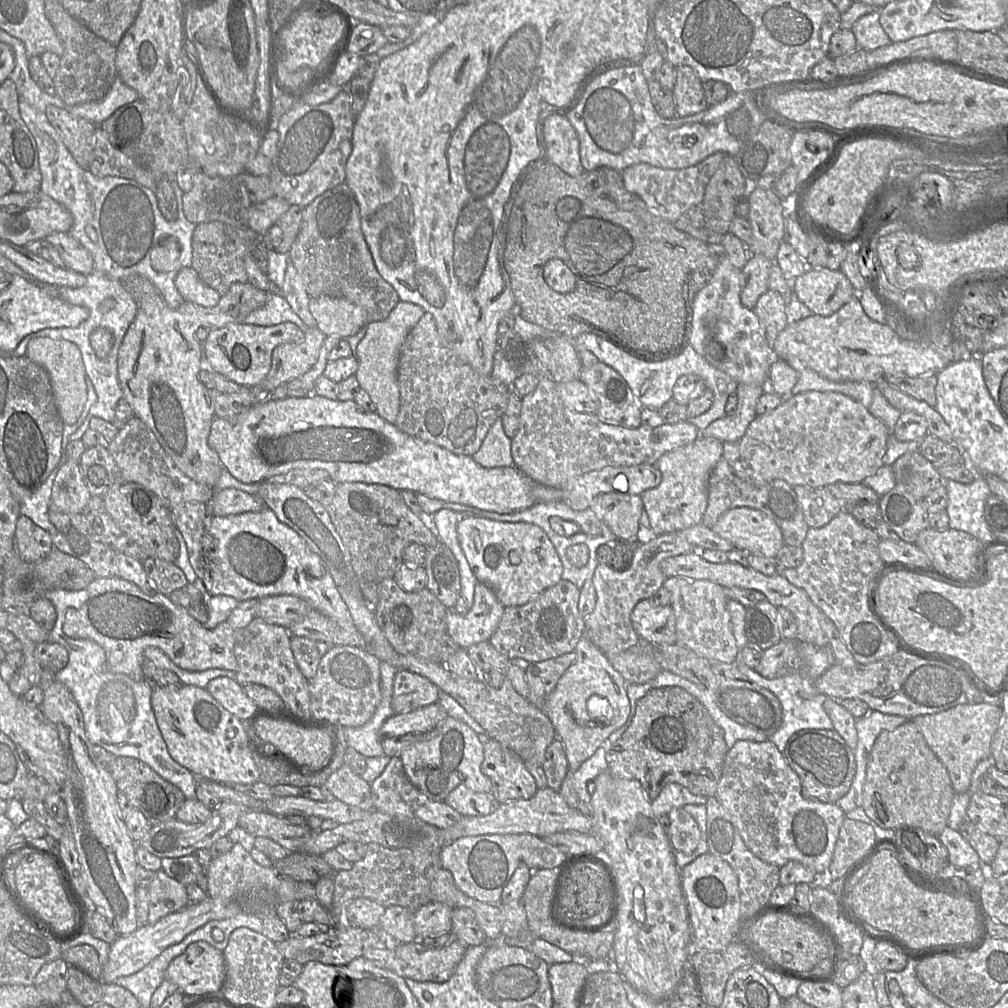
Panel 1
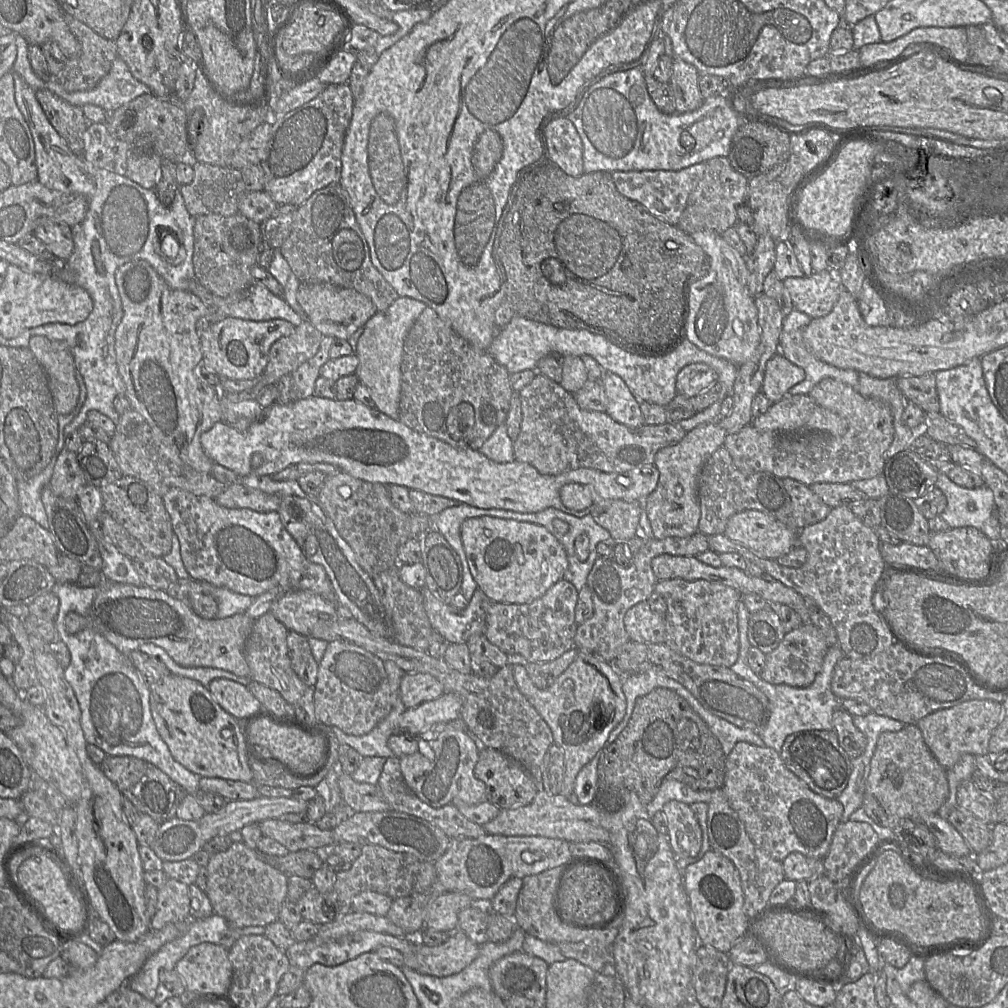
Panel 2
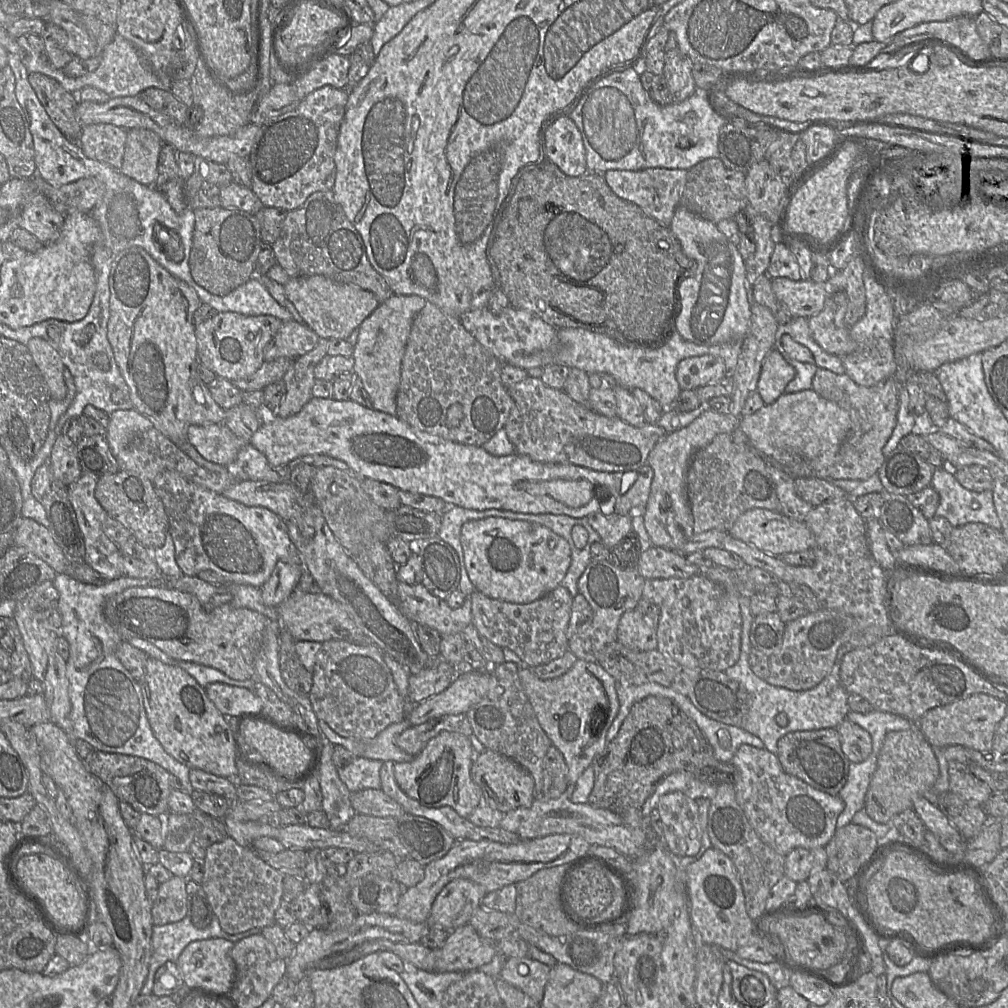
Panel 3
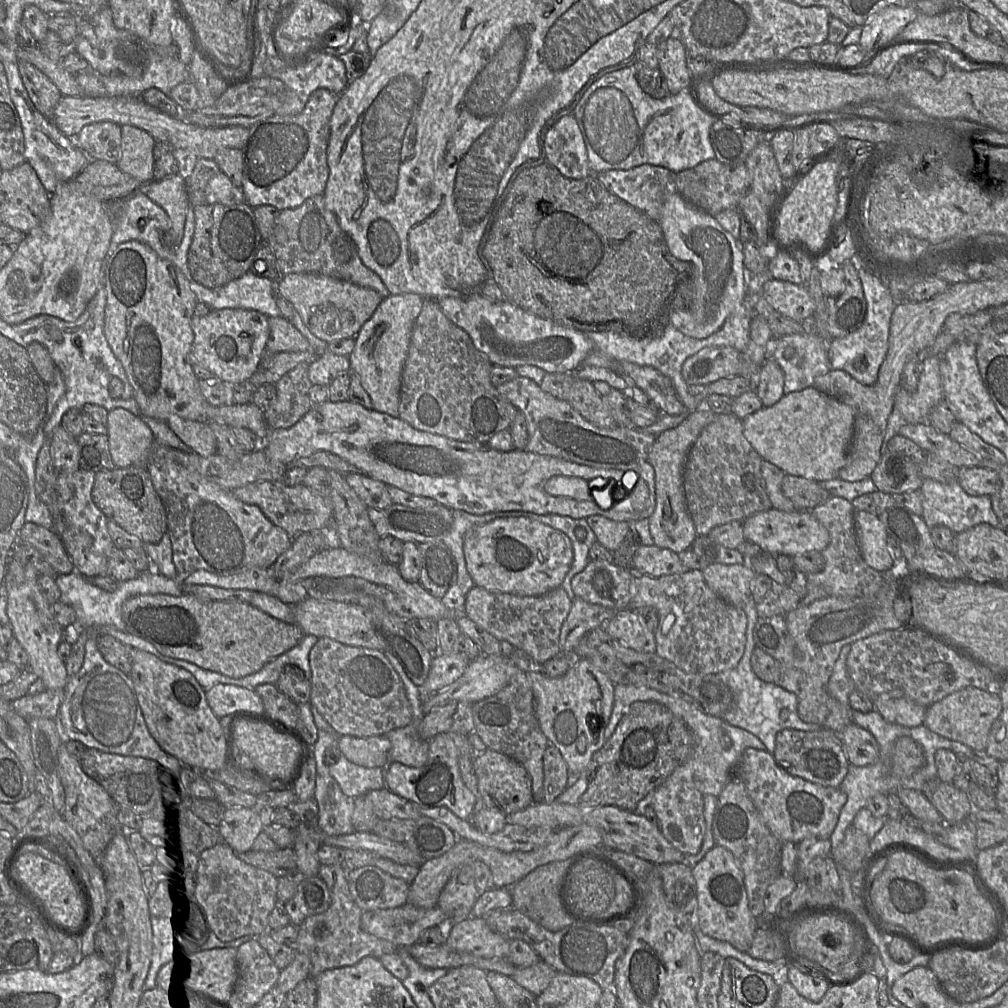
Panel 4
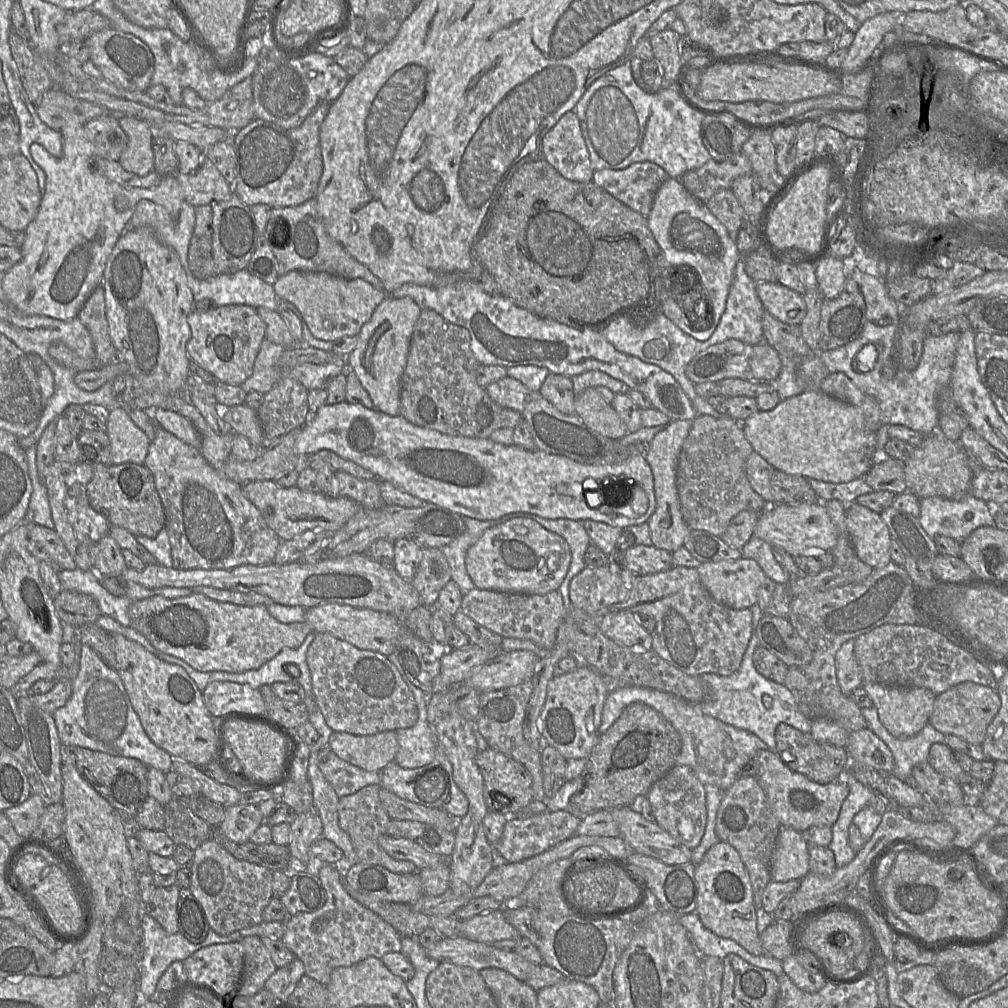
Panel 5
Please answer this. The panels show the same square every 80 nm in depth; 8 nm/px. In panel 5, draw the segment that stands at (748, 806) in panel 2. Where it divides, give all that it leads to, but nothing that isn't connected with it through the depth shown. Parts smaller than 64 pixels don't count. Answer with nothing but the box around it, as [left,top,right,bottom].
[753,751,849,833]

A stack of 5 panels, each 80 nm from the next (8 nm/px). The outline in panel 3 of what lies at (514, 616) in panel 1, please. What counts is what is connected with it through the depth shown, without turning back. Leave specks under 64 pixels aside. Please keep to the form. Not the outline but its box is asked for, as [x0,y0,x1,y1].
[471,585,573,669]

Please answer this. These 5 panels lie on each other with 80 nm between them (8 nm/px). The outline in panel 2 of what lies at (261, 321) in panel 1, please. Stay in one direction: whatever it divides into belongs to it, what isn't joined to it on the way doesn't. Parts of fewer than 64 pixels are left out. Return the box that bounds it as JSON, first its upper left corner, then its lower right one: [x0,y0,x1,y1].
[208,283,302,327]

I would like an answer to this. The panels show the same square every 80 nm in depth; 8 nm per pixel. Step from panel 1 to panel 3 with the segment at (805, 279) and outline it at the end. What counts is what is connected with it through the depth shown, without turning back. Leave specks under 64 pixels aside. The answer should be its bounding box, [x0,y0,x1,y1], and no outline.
[772,278,828,318]

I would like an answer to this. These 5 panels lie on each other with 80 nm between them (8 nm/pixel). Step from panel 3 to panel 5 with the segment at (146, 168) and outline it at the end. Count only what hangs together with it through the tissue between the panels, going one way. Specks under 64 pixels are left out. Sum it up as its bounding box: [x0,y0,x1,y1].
[119,115,154,176]

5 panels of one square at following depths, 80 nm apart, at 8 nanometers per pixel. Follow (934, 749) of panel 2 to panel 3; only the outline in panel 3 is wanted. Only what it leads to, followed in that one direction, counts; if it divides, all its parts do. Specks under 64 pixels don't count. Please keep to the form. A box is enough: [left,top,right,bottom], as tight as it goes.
[918,693,1006,753]

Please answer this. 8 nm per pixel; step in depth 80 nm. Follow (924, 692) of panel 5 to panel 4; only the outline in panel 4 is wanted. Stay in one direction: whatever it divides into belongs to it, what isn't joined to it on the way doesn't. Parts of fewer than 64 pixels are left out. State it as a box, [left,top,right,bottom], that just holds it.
[871,693,927,727]

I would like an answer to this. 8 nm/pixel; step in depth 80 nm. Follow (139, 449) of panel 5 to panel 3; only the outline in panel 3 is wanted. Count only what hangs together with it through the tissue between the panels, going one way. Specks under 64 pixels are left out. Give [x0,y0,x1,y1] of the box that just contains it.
[106,409,153,457]

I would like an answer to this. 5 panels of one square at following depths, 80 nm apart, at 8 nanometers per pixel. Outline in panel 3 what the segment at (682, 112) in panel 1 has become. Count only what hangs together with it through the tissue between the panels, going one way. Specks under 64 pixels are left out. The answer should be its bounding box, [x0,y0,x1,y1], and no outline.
[663,48,696,103]

